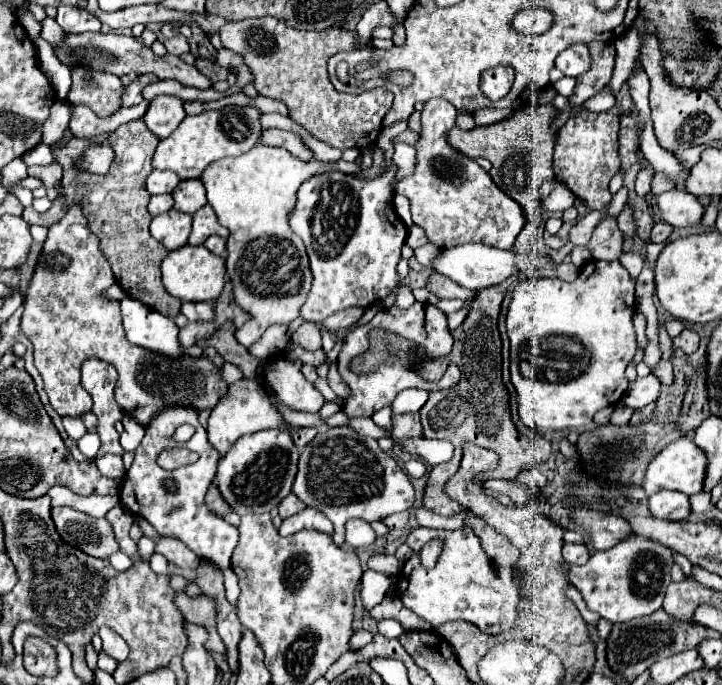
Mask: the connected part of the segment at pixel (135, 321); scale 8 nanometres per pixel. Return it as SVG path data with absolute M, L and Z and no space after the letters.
M125 296L121 300L121 316L127 340L135 346L165 354L167 358L185 356L177 338L177 324L157 310L151 310L151 306Z

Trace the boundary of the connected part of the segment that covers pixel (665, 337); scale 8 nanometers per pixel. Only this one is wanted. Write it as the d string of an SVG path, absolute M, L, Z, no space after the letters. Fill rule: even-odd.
M659 324L659 344L661 344L661 360L671 360L671 352L673 352L673 342L671 342L671 336L667 334L665 326Z

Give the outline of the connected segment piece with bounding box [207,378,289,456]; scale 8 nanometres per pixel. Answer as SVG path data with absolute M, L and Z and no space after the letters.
M241 378L233 384L229 384L227 388L229 388L227 394L213 408L213 412L209 416L209 426L207 426L209 442L219 450L221 456L225 456L225 452L231 448L231 444L243 434L259 432L259 430L267 430L267 428L289 426L287 420L281 416L281 412L271 404L267 392L263 392L263 386L257 384L255 380Z

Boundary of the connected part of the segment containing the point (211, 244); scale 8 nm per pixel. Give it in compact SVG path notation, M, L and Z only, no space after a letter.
M211 236L203 246L205 246L207 250L211 250L213 254L217 254L217 256L225 254L225 238L221 238L221 236Z

